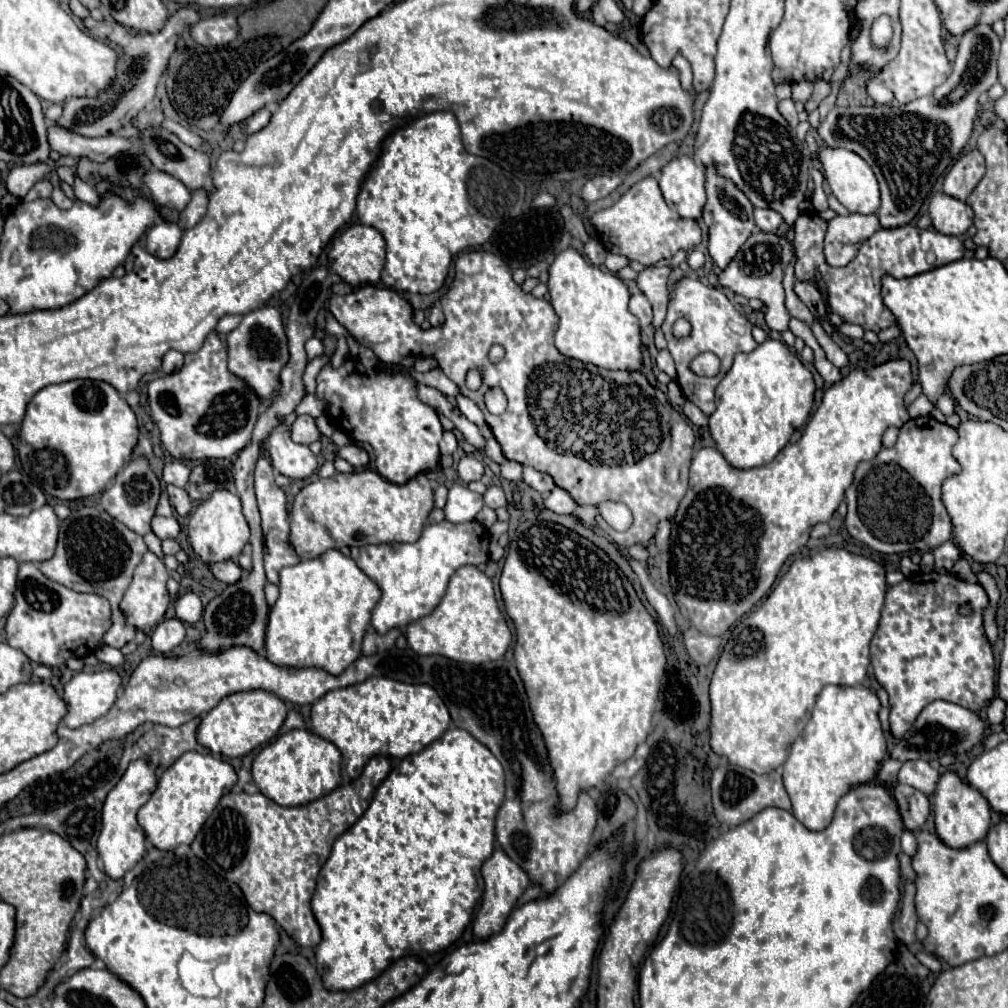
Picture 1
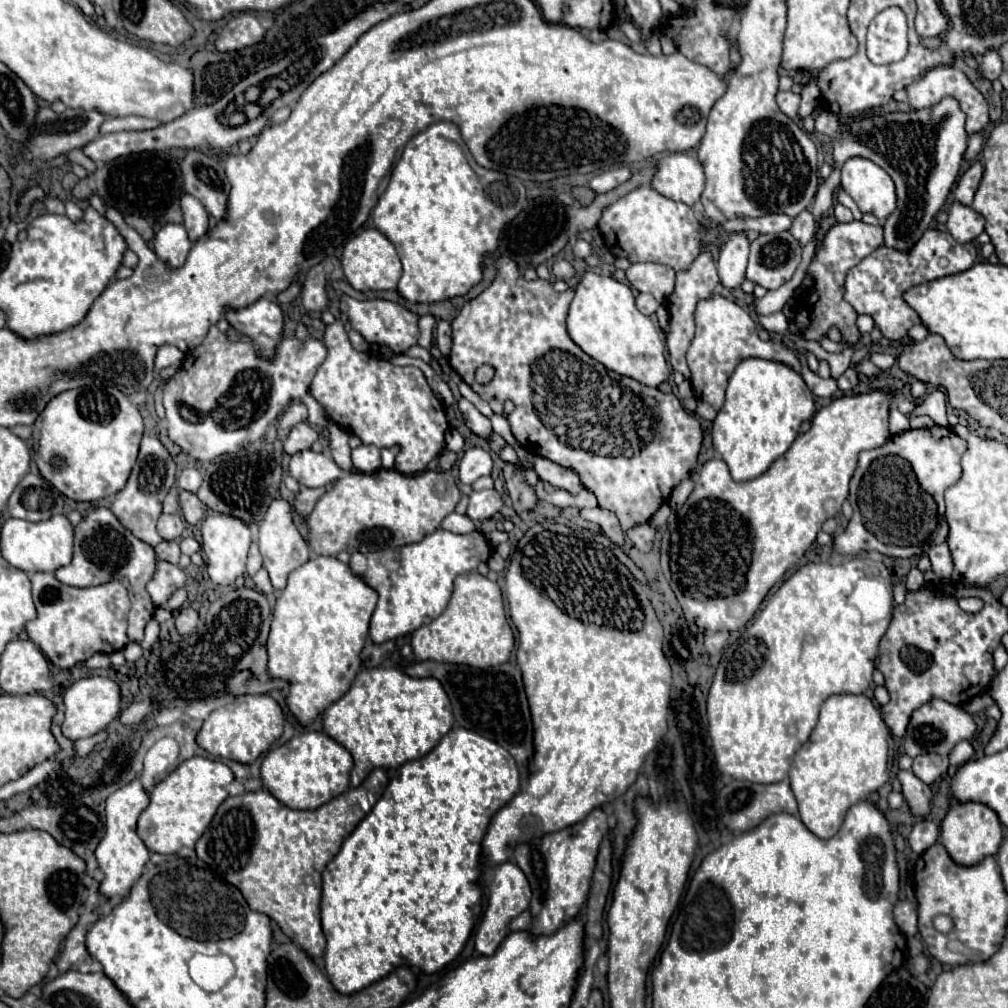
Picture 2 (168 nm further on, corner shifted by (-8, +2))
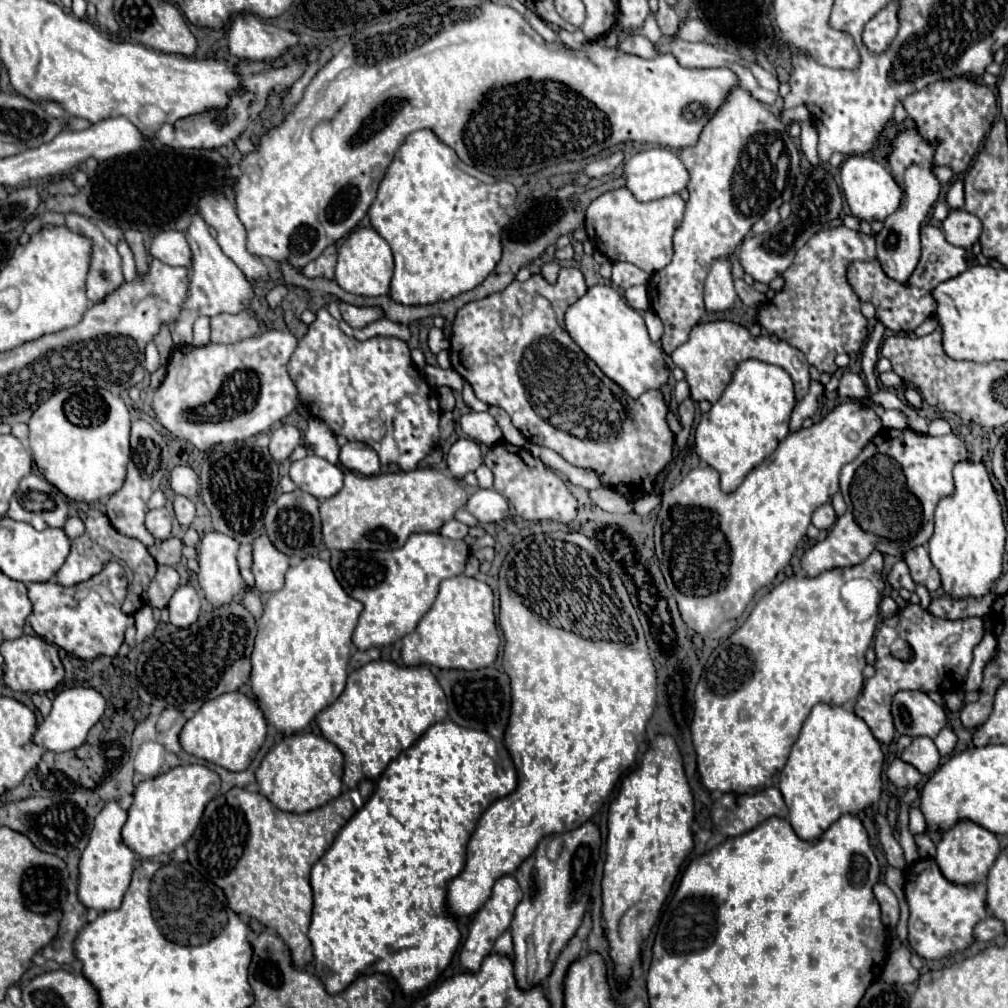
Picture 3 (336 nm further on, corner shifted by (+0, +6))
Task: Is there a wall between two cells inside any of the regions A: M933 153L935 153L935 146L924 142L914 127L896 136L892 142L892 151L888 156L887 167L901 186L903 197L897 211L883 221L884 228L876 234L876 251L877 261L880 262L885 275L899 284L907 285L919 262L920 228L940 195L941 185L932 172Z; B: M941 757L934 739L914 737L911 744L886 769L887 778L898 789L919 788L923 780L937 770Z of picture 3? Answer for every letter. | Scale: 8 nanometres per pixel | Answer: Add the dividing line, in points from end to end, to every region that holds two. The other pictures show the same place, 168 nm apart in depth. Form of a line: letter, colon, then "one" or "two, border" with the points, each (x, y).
A: one
B: two, border (899, 755), (912, 765), (925, 777)

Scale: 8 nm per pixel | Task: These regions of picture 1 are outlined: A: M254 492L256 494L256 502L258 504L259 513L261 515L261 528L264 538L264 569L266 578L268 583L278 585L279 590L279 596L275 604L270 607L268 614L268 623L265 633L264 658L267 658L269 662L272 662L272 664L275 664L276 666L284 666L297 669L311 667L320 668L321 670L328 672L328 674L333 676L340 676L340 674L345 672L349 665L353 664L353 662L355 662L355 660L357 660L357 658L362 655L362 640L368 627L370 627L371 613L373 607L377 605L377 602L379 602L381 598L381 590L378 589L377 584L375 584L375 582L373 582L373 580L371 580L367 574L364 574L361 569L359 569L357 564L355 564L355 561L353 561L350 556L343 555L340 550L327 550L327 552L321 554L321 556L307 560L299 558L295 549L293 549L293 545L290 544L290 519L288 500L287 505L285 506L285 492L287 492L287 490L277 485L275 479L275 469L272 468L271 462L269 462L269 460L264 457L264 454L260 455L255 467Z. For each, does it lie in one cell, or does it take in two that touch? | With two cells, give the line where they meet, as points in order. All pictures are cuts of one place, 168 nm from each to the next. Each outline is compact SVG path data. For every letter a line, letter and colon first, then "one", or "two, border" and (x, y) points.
A: two, border (300, 559), (291, 566), (285, 566), (278, 573), (278, 584)

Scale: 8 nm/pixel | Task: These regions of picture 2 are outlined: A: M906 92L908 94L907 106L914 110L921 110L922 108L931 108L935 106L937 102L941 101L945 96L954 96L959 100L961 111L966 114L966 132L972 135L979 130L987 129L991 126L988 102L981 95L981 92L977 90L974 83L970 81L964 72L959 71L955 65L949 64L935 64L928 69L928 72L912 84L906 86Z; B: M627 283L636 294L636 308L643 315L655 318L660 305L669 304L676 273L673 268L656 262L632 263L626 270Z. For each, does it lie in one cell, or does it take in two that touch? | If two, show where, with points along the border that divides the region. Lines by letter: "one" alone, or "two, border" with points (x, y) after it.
A: one
B: two, border (637, 293), (647, 292), (660, 304)

